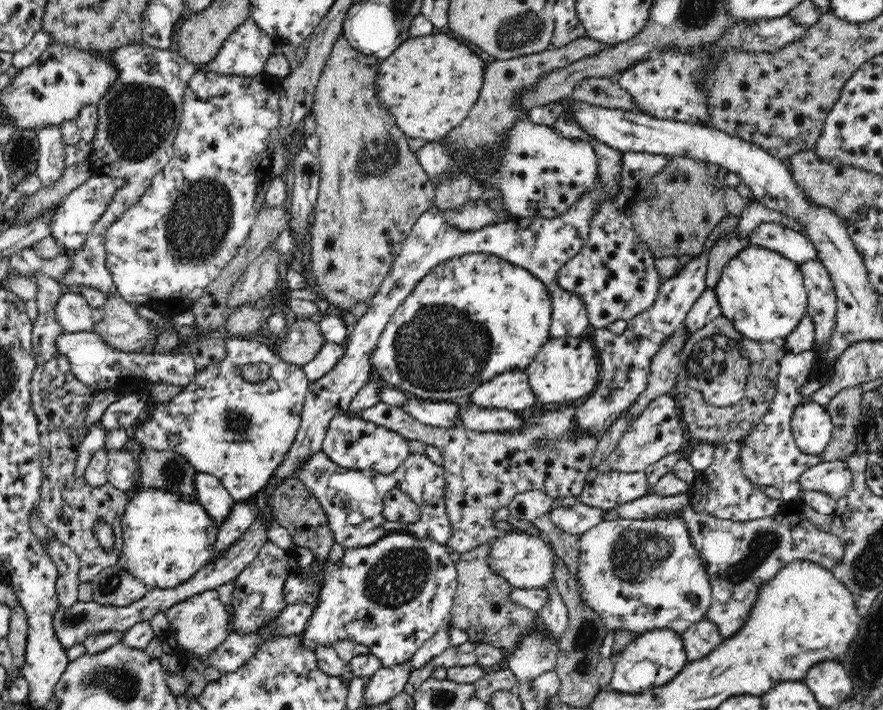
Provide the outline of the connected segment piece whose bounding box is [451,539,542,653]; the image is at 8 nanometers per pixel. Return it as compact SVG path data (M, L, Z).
M494 539L466 550L455 564L457 591L453 600L451 624L464 630L472 643L490 643L510 653L516 650L526 635L541 628L542 623L536 610L520 606L511 599L513 586L491 567L489 554L493 542Z

